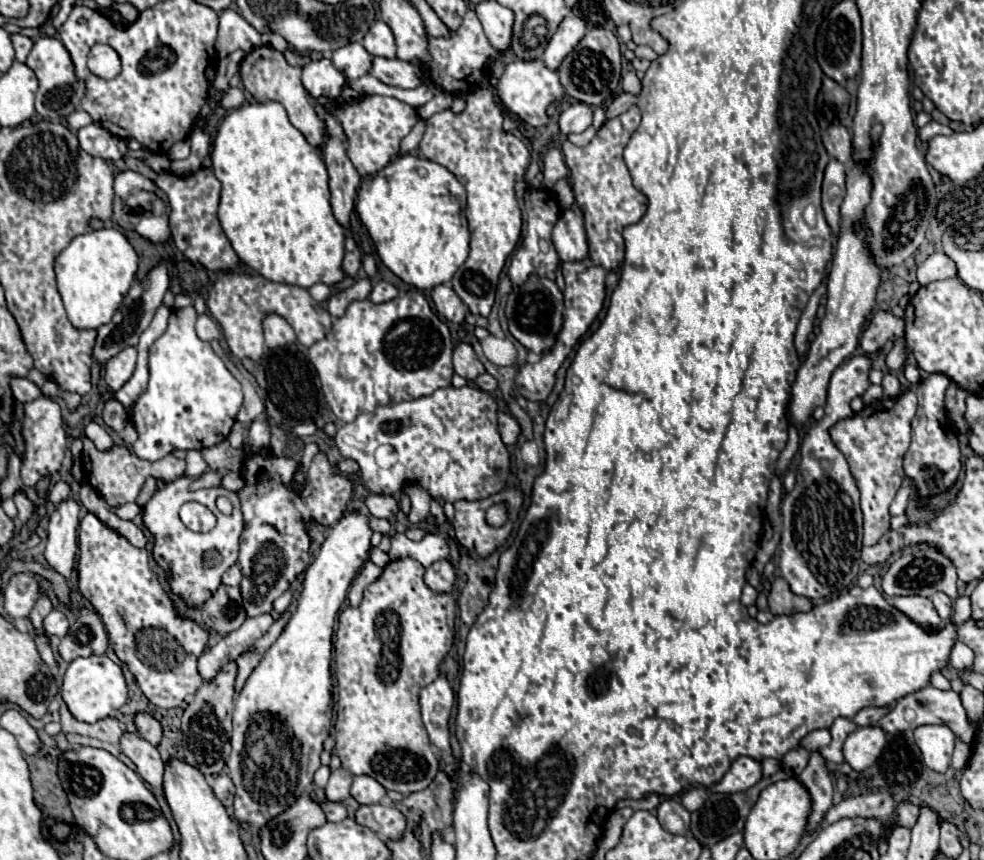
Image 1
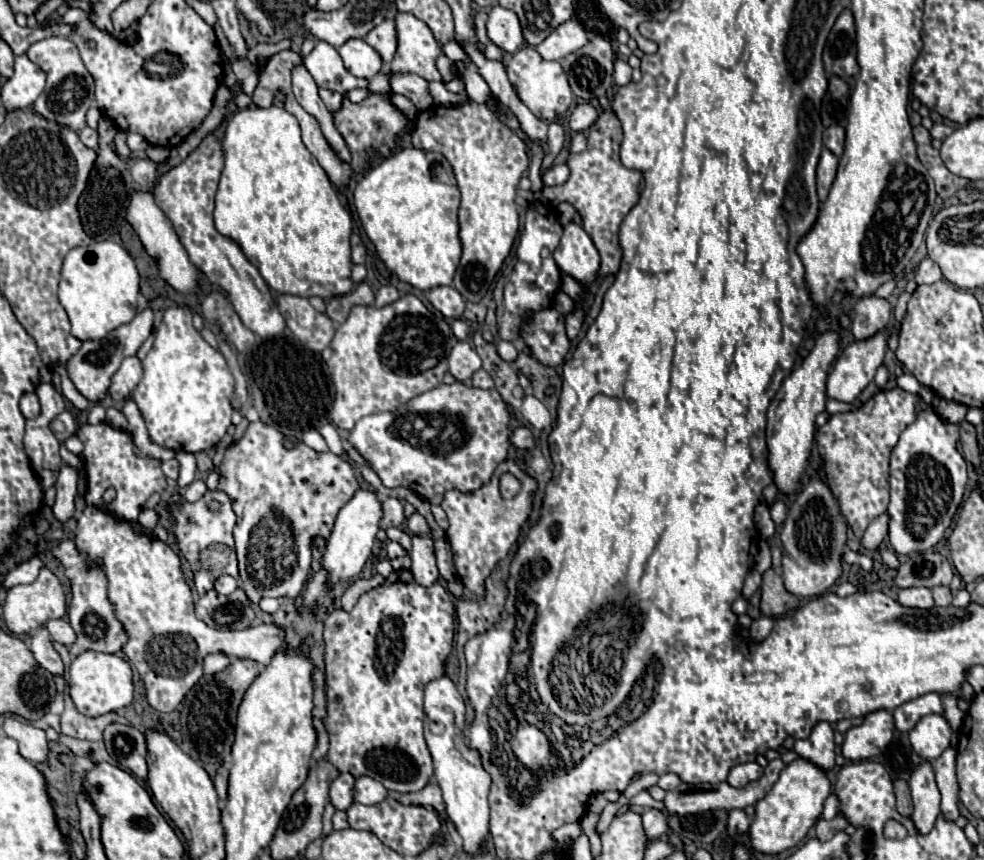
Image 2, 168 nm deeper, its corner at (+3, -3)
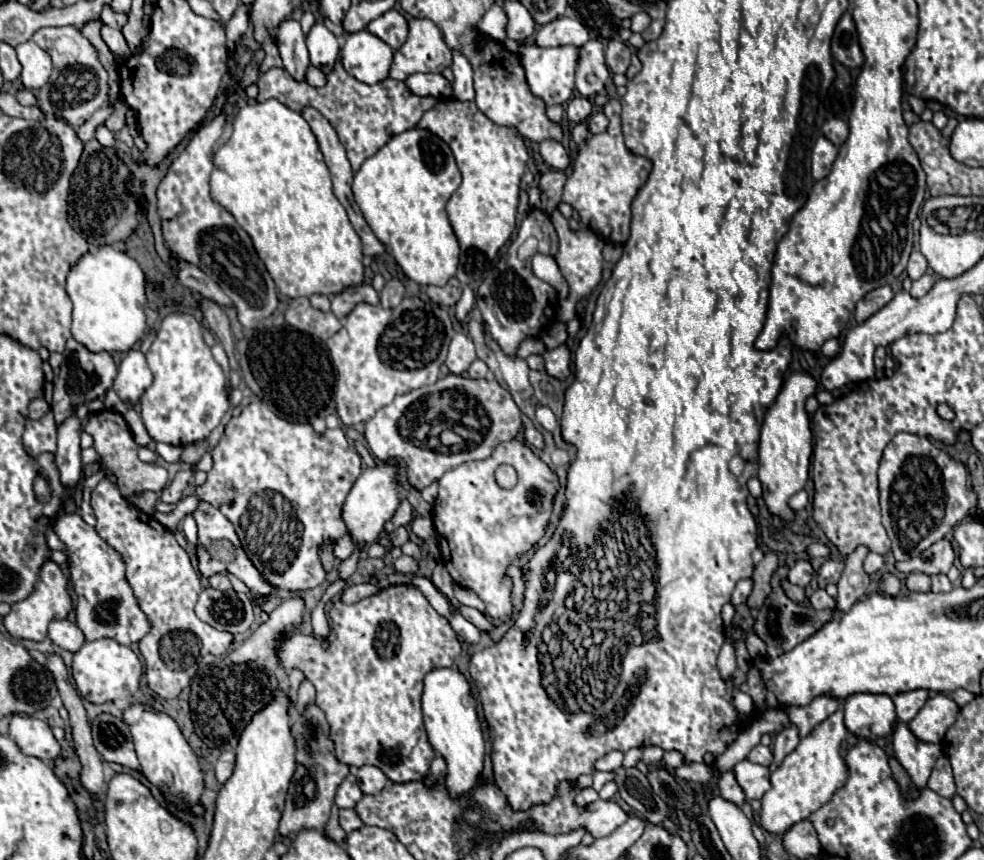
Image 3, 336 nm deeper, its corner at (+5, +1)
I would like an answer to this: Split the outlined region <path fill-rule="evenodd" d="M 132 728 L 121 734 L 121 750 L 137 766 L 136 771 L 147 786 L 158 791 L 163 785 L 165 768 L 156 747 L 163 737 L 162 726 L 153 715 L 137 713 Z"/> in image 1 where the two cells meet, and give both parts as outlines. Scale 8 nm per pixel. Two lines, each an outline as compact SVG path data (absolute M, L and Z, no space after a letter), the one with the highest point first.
M137 713L133 721L133 730L147 740L147 742L157 746L163 737L163 729L158 720L149 713Z
M128 729L120 736L123 754L133 762L141 779L151 790L160 790L163 785L165 761L157 751L157 747L142 738L137 731Z

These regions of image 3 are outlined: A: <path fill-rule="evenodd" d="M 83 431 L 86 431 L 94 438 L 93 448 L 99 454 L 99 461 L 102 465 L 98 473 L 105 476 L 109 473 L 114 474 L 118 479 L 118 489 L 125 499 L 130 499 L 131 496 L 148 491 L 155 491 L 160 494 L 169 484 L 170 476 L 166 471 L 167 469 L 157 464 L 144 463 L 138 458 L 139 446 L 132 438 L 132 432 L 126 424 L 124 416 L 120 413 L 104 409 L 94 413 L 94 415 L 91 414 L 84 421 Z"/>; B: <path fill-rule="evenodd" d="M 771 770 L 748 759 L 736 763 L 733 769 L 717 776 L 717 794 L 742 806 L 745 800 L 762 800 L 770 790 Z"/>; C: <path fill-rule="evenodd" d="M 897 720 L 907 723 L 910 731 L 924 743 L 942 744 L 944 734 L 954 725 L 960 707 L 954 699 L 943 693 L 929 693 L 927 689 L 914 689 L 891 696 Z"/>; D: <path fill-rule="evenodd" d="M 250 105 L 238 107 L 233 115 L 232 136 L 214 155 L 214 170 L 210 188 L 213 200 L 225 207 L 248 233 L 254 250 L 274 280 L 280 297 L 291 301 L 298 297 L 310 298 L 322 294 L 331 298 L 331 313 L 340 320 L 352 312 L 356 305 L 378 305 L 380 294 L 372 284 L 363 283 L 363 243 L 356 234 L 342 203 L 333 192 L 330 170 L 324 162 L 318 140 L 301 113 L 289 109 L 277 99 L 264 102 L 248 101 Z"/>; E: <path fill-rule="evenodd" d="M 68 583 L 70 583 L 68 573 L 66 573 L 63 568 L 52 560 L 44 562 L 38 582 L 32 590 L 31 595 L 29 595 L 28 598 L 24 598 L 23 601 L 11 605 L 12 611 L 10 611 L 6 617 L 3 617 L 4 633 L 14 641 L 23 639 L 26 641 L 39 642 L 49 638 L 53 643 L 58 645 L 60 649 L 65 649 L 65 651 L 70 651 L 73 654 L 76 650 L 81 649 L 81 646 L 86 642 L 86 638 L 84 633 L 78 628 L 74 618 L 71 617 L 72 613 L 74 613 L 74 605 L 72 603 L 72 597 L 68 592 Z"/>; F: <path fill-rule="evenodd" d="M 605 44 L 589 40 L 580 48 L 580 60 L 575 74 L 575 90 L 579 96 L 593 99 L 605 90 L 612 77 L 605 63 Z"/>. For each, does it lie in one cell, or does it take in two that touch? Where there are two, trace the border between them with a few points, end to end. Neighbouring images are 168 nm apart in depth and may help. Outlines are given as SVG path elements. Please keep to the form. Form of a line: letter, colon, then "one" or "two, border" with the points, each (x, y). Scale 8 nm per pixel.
A: one
B: two, border (733, 769), (732, 772), (746, 799)
C: two, border (930, 693), (924, 704), (907, 723)
D: two, border (363, 283), (348, 286), (330, 297)
E: two, border (70, 617), (52, 620), (47, 626), (48, 637)
F: one

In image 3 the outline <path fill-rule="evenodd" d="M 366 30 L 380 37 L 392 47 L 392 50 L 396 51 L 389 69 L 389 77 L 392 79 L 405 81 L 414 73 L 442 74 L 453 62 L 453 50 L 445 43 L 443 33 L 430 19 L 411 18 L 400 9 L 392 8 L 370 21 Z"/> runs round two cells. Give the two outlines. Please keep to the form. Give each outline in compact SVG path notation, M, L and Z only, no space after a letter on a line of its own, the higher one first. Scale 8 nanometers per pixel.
M392 8L387 13L383 13L380 17L370 21L366 30L380 37L382 41L392 47L392 50L396 51L402 47L408 38L408 15L400 9Z
M408 17L408 38L396 50L389 77L405 81L414 73L440 73L453 62L453 50L430 19Z

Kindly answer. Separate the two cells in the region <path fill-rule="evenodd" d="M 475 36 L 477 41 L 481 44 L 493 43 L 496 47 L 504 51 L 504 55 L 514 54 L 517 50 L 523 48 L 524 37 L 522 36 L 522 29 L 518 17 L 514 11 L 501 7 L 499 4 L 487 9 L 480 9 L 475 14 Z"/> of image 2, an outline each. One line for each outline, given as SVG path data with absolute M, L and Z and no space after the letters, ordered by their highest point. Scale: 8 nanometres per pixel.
M499 4L487 9L486 29L490 42L504 51L504 55L516 53L525 44L516 13Z
M486 9L478 10L473 20L475 23L475 36L477 37L477 41L485 45L488 43L491 43L487 36L487 29L486 29L487 11Z

